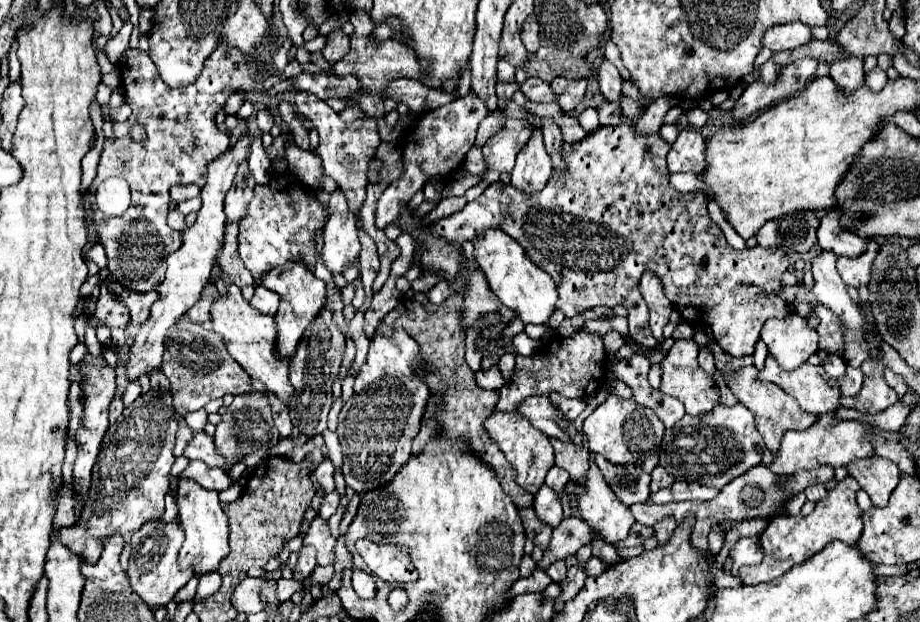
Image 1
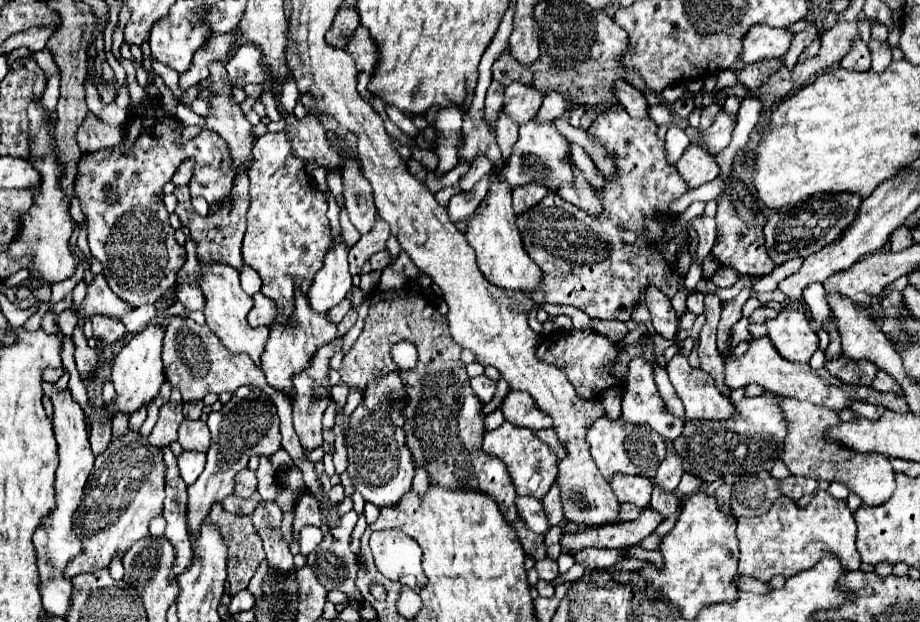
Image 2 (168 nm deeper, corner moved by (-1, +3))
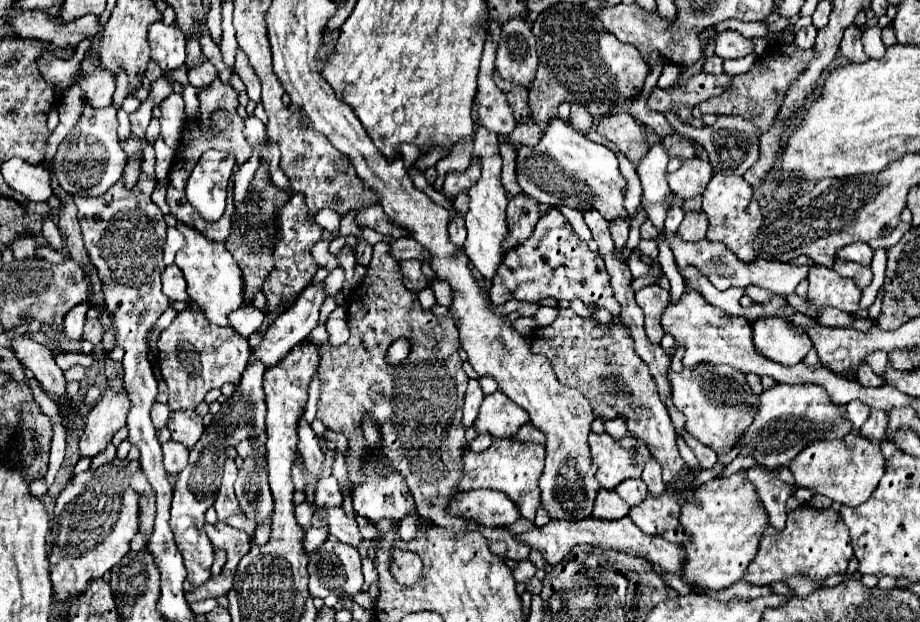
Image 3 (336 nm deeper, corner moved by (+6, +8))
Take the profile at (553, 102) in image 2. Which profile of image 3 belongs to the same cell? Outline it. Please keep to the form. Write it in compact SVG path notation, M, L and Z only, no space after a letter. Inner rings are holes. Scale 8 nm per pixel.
M529 117L527 123L525 121L519 123L515 127L515 131L511 133L511 139L513 139L515 147L519 147L519 145L537 145L539 137L541 137L541 127L537 125L537 121L533 121L533 117Z

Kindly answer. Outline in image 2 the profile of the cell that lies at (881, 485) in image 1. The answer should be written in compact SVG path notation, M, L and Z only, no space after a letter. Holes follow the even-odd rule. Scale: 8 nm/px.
M780 398L780 406L784 410L786 420L790 422L788 438L784 442L782 462L788 466L788 470L794 476L840 482L848 486L850 492L860 496L862 504L866 506L880 506L882 502L888 502L888 498L892 496L892 490L896 488L894 470L888 458L884 458L882 454L858 454L854 450L848 450L848 446L842 446L840 442L830 440L826 436L826 428L830 428L832 424L836 426L840 418L836 412L824 406L816 406L816 404L800 402L792 398Z

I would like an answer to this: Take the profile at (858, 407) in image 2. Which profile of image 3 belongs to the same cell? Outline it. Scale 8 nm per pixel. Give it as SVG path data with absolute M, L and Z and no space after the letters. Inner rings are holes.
M871 409L867 423L859 429L859 433L871 441L877 441L885 435L885 425L887 425L887 413L881 409Z

